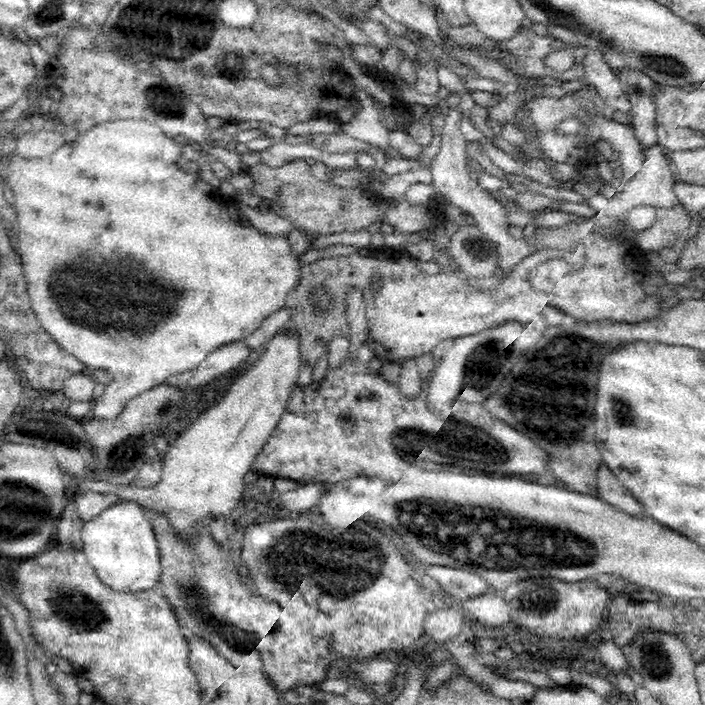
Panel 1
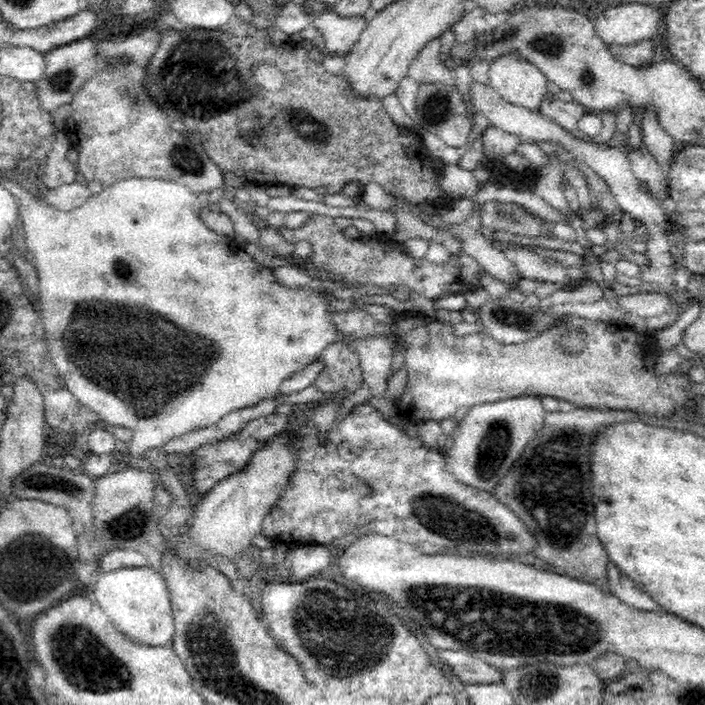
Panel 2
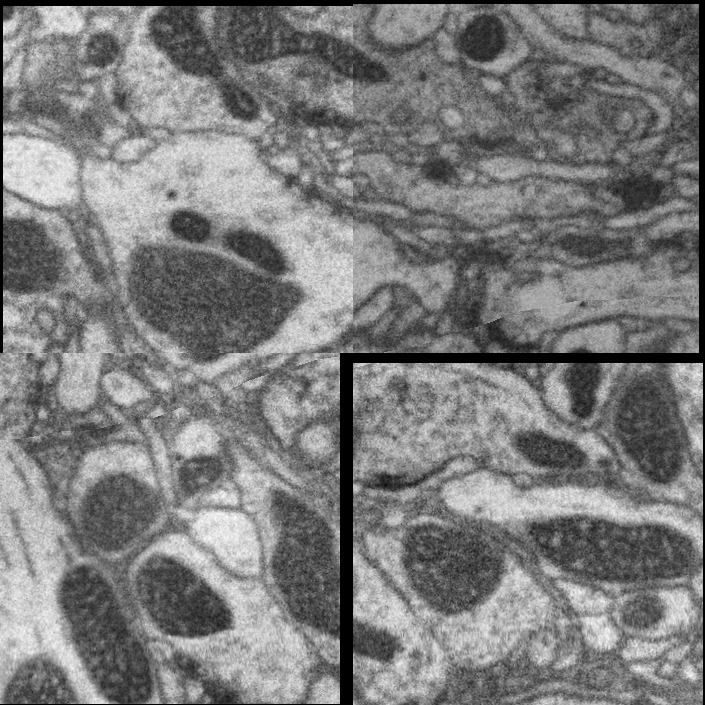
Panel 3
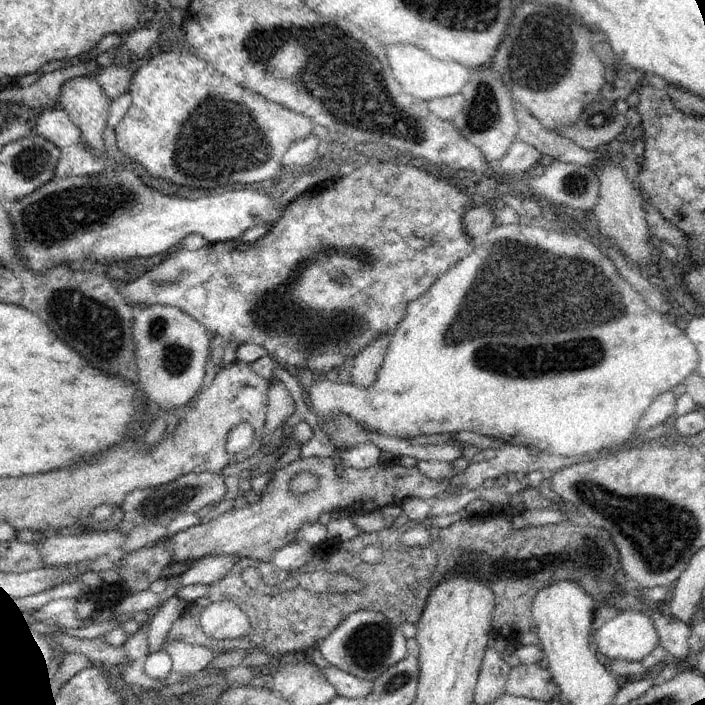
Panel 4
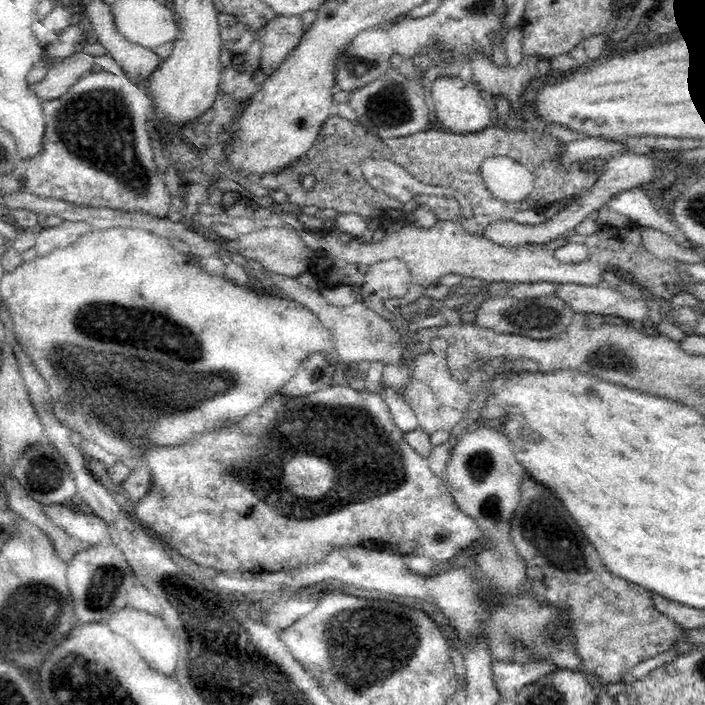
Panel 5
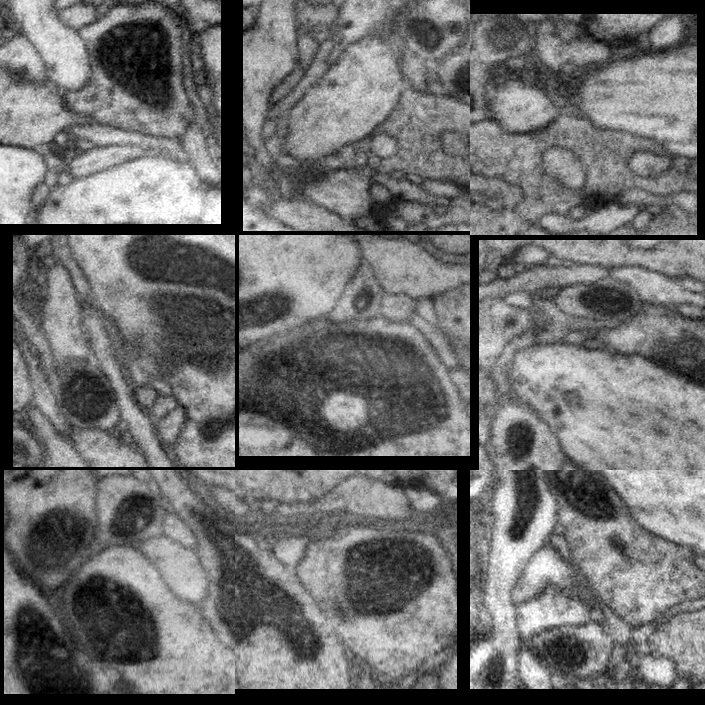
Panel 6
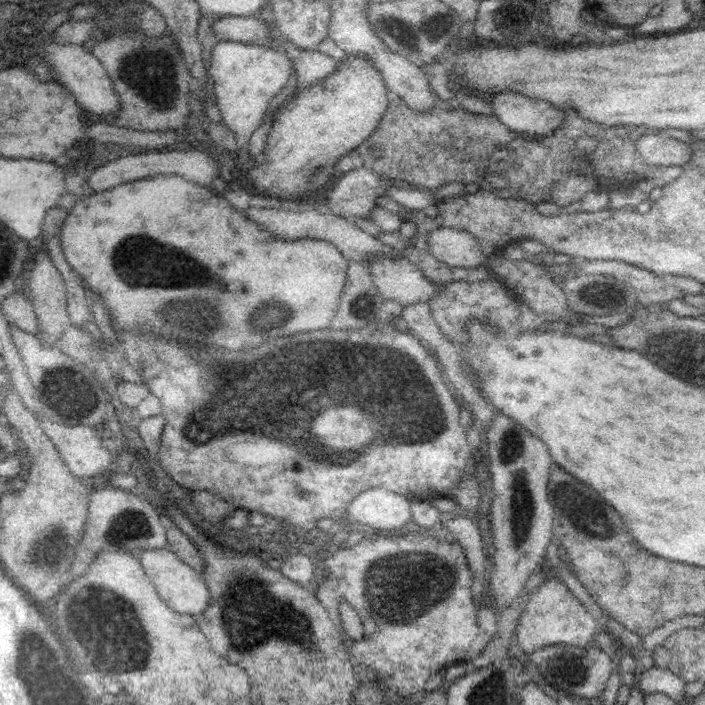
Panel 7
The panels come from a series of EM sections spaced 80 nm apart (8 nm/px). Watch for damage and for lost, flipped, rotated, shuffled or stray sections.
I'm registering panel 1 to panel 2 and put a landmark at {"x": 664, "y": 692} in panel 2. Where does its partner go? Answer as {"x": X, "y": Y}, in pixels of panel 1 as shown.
{"x": 663, "y": 605}

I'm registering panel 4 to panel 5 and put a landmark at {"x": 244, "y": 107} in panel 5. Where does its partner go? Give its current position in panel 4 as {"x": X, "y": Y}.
{"x": 500, "y": 595}

